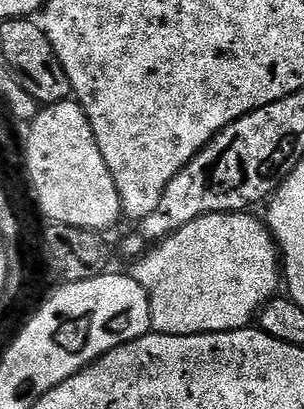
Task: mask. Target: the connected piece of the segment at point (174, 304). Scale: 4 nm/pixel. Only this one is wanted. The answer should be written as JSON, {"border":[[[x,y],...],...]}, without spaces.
{"border":[[[249,212],[245,213],[213,213],[204,215],[200,219],[192,219],[180,231],[173,233],[171,237],[166,237],[163,241],[157,242],[153,247],[147,248],[141,257],[133,262],[134,270],[132,276],[135,281],[144,287],[144,291],[150,296],[150,328],[156,333],[167,333],[168,335],[196,335],[197,333],[227,333],[237,329],[247,328],[261,313],[268,302],[273,301],[280,289],[280,254],[278,245],[274,241],[274,236],[270,234],[265,220],[258,221]]]}

